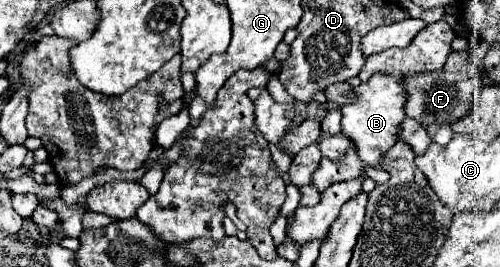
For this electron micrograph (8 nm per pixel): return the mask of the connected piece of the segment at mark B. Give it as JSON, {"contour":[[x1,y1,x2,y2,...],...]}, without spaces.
{"contour":[[372,75,368,83,362,83,352,89,352,93,346,93,350,103,342,105,342,129,340,133,352,141,352,147,356,147,356,155,360,159,376,169,382,169,380,159,384,159,386,151,396,143,396,135,400,129,400,123,404,121,404,103,406,103,406,91,400,81,400,75]]}

